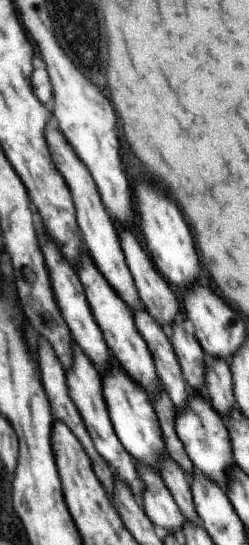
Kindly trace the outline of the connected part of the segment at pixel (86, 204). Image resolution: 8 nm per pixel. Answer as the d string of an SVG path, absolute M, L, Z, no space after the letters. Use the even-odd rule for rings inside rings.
M50 121L45 128L45 140L48 142L50 154L54 156L53 163L64 178L64 182L70 191L70 196L75 208L75 221L81 232L82 244L89 252L91 259L94 260L95 267L105 276L110 286L114 288L117 295L129 306L132 314L138 307L143 307L139 301L131 274L128 267L124 264L124 256L114 232L114 226L102 206L100 195L95 187L94 181L85 167L85 164L77 156L66 140L66 136L60 132L55 121Z

